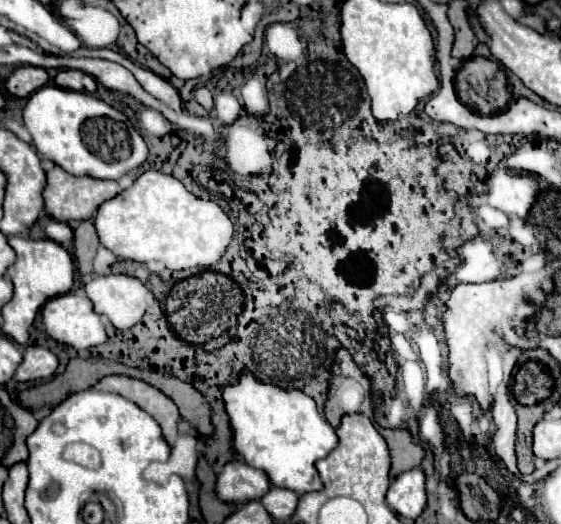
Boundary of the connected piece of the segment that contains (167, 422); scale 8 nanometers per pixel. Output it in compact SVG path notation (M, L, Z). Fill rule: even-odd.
M125 375L103 377L95 385L95 389L123 395L125 399L139 405L143 411L147 411L161 425L165 441L173 447L173 443L177 439L177 423L179 423L181 415L179 415L179 409L175 407L175 403L165 393L147 385L145 381L131 379L131 377L125 377Z

